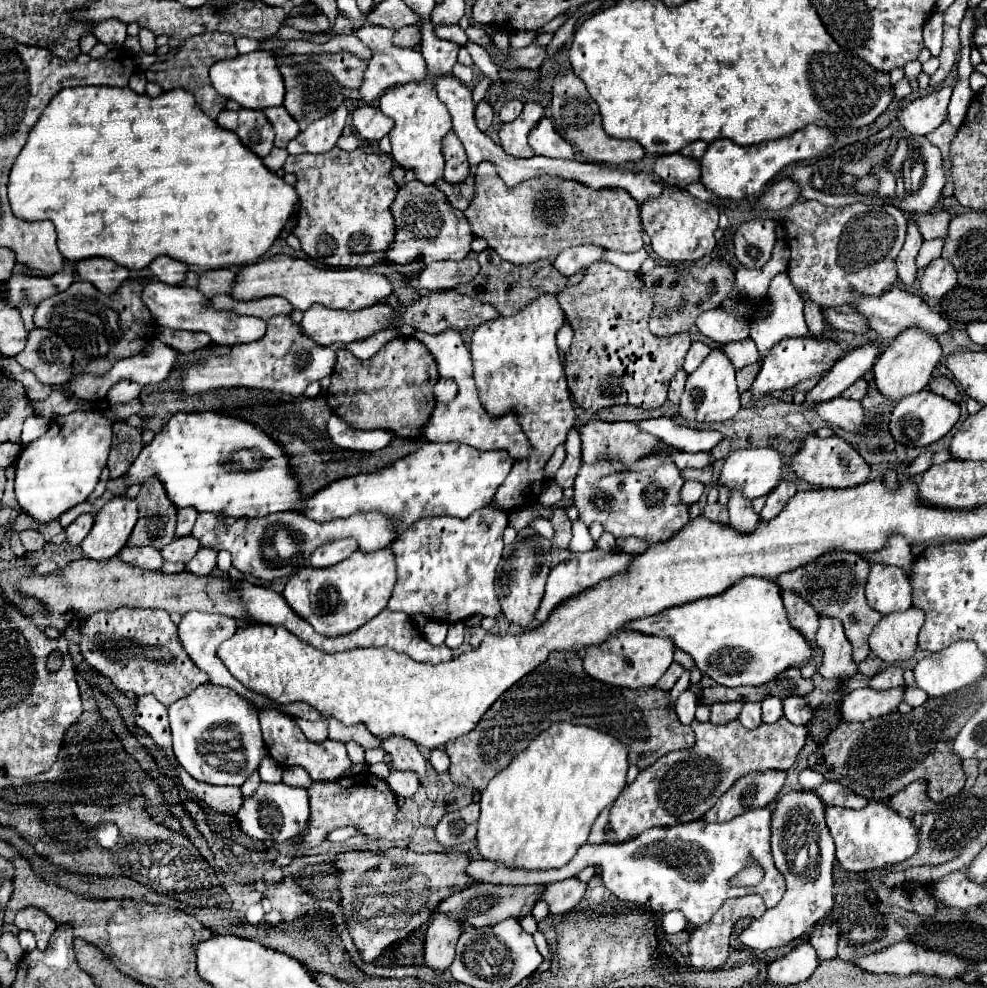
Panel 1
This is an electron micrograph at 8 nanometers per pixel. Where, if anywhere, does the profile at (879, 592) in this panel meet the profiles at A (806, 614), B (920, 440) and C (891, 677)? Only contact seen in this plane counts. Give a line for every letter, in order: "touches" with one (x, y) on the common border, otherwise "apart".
A: apart
B: apart
C: apart

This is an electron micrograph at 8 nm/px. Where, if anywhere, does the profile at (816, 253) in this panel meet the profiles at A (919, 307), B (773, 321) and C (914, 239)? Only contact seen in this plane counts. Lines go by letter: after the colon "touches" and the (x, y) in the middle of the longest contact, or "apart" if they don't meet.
A: touches (870, 295)
B: touches (794, 286)
C: touches (901, 247)

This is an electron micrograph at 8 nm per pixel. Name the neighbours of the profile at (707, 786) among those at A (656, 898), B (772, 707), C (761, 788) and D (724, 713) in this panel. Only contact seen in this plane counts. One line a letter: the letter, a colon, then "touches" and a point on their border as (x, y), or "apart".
A: touches (655, 827)
B: touches (772, 723)
C: touches (739, 779)
D: touches (722, 724)

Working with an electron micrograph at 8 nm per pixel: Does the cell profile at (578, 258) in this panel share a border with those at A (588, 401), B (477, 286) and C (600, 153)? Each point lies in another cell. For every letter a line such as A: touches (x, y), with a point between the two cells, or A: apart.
A: touches (593, 263)
B: touches (558, 270)
C: apart

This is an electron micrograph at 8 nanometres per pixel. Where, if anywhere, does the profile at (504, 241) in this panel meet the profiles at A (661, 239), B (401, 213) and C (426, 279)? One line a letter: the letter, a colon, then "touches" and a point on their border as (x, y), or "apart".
A: touches (640, 217)
B: touches (469, 224)
C: apart

